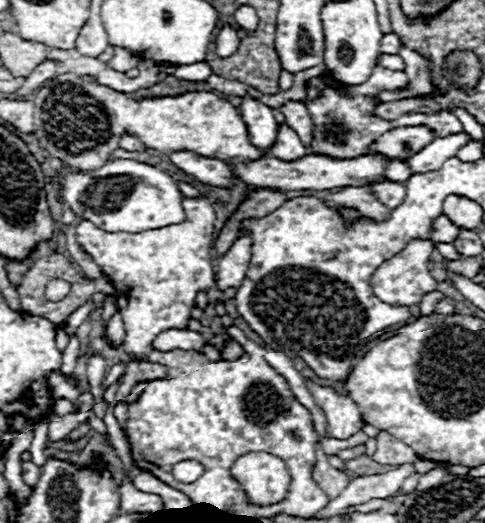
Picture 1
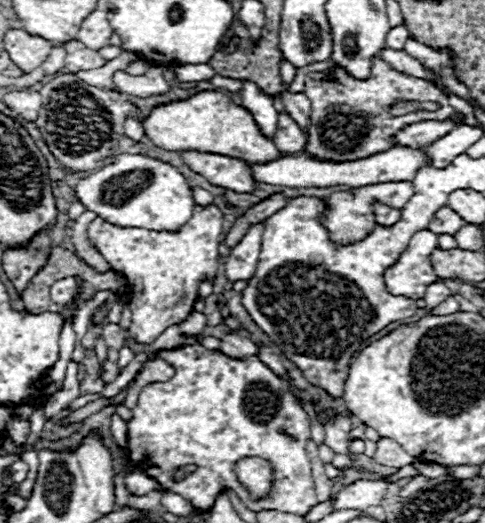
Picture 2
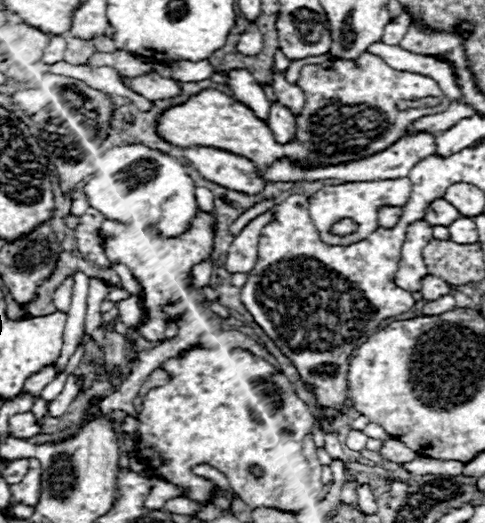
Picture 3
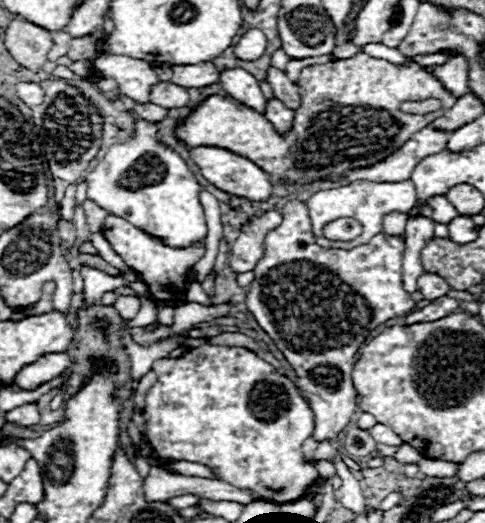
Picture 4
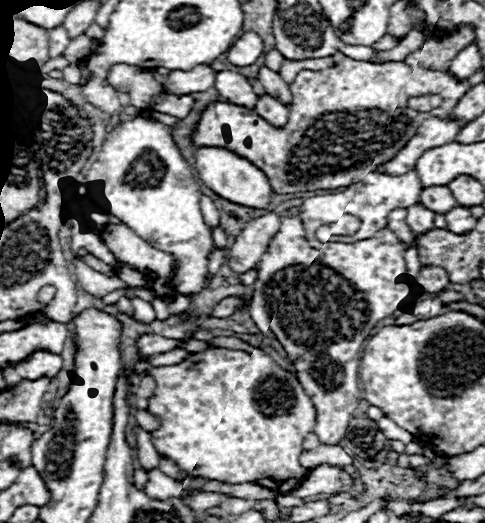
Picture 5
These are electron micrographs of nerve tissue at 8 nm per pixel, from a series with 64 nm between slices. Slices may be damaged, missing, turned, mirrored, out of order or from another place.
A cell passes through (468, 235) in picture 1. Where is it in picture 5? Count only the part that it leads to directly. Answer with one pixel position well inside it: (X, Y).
(460, 222)

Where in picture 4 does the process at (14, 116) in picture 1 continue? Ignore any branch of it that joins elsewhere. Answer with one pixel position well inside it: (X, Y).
(30, 93)

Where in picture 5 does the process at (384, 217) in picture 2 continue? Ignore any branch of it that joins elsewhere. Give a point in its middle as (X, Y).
(397, 220)

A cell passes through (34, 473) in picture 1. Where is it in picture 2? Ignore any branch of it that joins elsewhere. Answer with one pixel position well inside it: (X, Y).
(19, 470)

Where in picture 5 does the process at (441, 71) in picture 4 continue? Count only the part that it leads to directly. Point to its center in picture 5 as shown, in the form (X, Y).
(466, 64)

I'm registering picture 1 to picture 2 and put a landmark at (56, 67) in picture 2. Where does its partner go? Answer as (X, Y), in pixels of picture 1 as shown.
(50, 69)

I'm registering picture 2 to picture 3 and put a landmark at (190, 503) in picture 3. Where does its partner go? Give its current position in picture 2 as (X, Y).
(188, 500)

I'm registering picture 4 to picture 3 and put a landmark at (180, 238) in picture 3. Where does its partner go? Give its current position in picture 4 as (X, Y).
(182, 241)

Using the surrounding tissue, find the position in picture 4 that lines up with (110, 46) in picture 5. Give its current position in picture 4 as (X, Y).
(113, 42)

